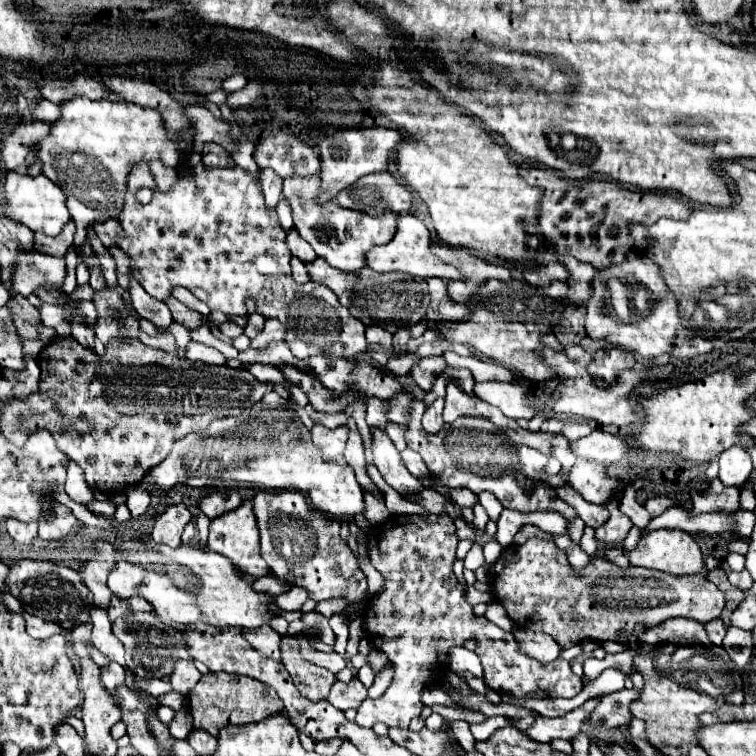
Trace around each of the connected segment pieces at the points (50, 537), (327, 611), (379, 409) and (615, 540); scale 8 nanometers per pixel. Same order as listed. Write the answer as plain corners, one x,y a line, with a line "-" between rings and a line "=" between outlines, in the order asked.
53,501
49,503
49,509
55,511
55,517
45,521
45,523
39,523
39,539
45,539
45,541
61,541
69,535
69,531
77,525
81,525
81,521
71,513
69,507
=
327,599
327,601
319,601
317,603
317,613
321,613
321,615
325,615
325,617
331,617
333,613
339,613
339,611
343,611
345,607
347,607
347,599
=
367,397
367,423
371,429
385,431
387,424
387,411
390,409
390,401
382,400
379,397
=
615,501
609,503
609,511
611,511
611,517
607,519
607,523
595,529
595,539
597,539
601,545
605,545
605,547
619,545
619,543
627,537
629,529
633,527
633,523
631,523
631,519
629,519
627,515
617,513

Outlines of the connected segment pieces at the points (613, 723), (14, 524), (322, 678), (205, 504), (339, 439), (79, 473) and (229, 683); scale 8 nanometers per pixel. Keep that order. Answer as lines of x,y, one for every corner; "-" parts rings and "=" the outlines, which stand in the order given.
623,689
611,695
603,695
601,703
597,705
595,713
589,717
593,723
603,723
607,727
619,727
627,725
633,719
633,713
629,709
631,701
639,699
637,689
=
7,519
5,527
7,527
7,533
19,543
31,545
37,539
37,523
21,523
17,519
=
303,633
291,635
291,637
287,637
287,635
281,637
281,645
279,645
281,647
281,663
289,671
291,679
297,685
297,689
301,691
301,695
307,697
309,701
317,703
317,701
327,699
329,689
333,687
337,677
329,669
309,663
299,649
301,641
307,641
311,645
311,639
=
225,489
225,491
215,491
211,495
201,497
198,502
201,513
204,513
210,520
229,513
233,509
237,509
241,505
241,495
233,489
=
313,425
311,435
313,435
313,443
323,449
323,457
333,459
337,455
343,455
347,435
349,435
349,427
341,425
337,429
327,429
323,425
=
73,461
67,467
65,491
79,505
87,505
87,503
95,501
95,493
93,493
93,489
87,485
87,481
83,477
83,469
77,463
73,463
=
224,671
203,675
188,697
193,729
203,729
213,737
219,735
219,731
227,725
255,723
269,717
273,711
283,709
279,695
271,687
265,687
265,683
249,676
232,675

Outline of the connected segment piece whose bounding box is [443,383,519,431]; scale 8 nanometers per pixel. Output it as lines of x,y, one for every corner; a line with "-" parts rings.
455,383
447,385
447,397
445,397
445,409
443,409
443,419
445,423
453,423
459,415
485,415
493,419
493,423
501,430
516,430
517,419
505,417
497,407
481,401
475,395
465,395
457,389

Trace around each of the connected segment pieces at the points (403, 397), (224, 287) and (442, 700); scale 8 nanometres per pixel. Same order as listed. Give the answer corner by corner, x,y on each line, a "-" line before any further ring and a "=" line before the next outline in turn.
403,391
397,397
391,399
391,411
389,411
389,421
393,423
403,423
407,425
409,417
411,417
411,399
413,399
413,391
=
185,159
177,171
185,171
181,173
181,181
169,193
153,193
151,203
143,205
137,201
135,193
143,187
155,189
155,183
147,163
133,167
125,195
125,207
117,217
123,227
123,239
119,239
119,247
133,259
133,275
151,297
165,301
171,297
175,287
185,287
197,299
207,303
211,311
219,309
225,315
245,315
245,299
253,297
261,315
275,317
287,327
285,341
299,359
309,359
311,355
323,353
353,359
367,351
369,345
365,341
365,325
339,303
337,295
329,287
319,287
317,293
313,289
307,297
303,297
303,289
291,277
291,255
285,243
287,233
281,229
275,209
265,207
259,181
253,179
251,173
241,167
205,169
201,163
193,167
=
437,688
426,689
425,691
423,691
423,693
421,694
421,701
425,706
438,704
456,709
462,708
458,704
451,701
448,697
446,697
445,694

